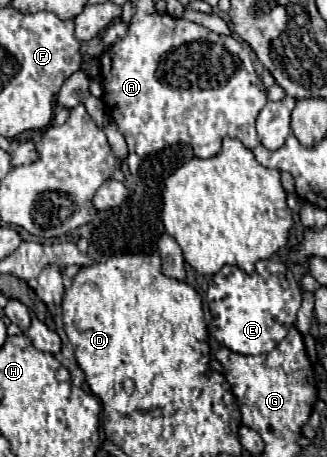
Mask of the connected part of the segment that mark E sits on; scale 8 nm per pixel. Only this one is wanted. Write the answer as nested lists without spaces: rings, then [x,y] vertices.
[[[263,259],[257,263],[257,271],[253,275],[243,273],[235,265],[225,265],[209,283],[207,303],[211,309],[209,333],[221,345],[231,349],[233,353],[261,355],[261,353],[273,351],[283,341],[287,331],[293,327],[293,323],[297,319],[297,309],[301,307],[301,291],[299,291],[299,283],[295,281],[293,273],[287,269],[285,263],[281,263],[279,259]]]

